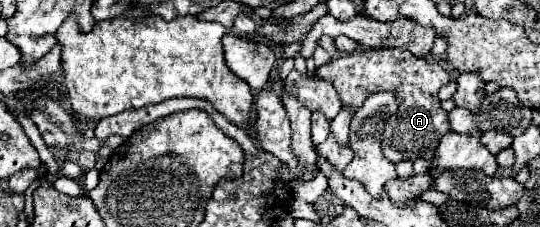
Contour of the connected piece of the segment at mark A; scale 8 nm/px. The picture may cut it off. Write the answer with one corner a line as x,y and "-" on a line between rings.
398,49
362,50
354,54
340,56
320,68
316,68
314,76
318,80
330,82
340,100
342,106
352,108
356,112
364,100
374,92
393,91
398,98
398,112
388,118
384,134
382,134
382,152
390,162
398,164
402,160
432,160
436,154
436,148
444,134
450,132
450,120
448,112
442,110
438,100
438,90
450,82
448,72
432,60
426,58
414,58
408,51

